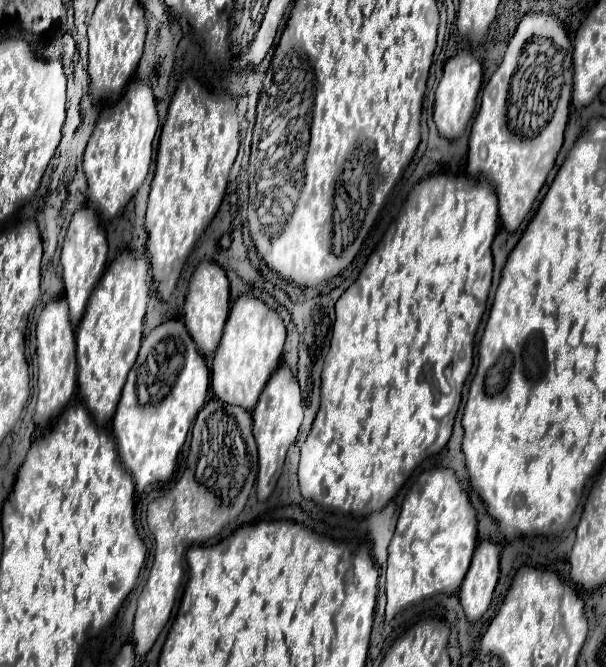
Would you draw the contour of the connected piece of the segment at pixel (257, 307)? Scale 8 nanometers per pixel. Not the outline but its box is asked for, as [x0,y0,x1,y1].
[212,295,286,411]

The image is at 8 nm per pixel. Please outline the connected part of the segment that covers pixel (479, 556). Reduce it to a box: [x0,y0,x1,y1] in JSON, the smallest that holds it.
[460,541,500,623]

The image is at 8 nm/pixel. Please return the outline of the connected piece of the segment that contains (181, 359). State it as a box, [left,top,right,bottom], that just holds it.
[112,319,210,493]

